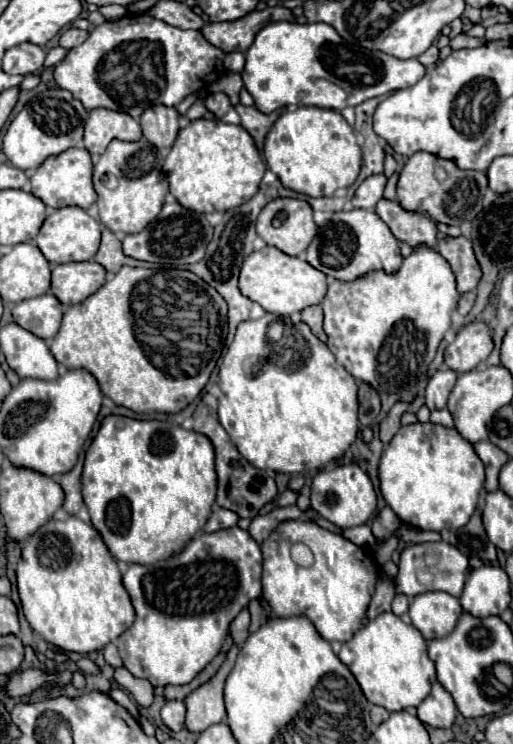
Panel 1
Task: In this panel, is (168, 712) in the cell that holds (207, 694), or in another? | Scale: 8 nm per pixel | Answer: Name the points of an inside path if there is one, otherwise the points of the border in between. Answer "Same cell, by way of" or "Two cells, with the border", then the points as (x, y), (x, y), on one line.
Two cells, with the border (184, 701), (186, 708), (186, 728)

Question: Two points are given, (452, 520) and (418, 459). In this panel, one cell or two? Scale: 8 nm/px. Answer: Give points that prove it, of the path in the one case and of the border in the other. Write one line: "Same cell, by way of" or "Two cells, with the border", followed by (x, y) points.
Same cell, by way of (435, 490)

